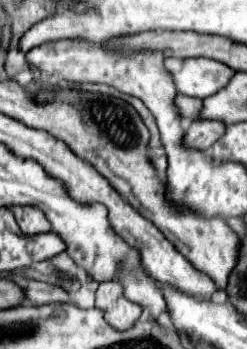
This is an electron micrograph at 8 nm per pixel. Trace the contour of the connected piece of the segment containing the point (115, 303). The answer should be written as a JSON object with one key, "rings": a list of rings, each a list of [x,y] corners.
{"rings":[[[100,283],[96,291],[96,307],[104,311],[104,319],[118,331],[128,331],[142,315],[142,309],[124,299],[118,283]]]}

